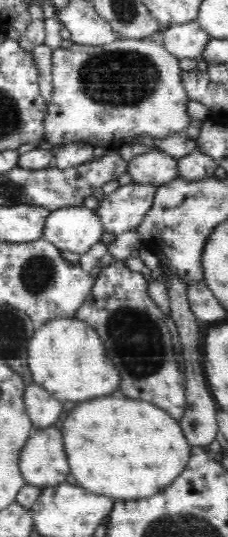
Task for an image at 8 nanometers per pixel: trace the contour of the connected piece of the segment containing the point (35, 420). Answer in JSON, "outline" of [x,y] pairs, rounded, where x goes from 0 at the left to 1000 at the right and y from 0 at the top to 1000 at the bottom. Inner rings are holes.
{"outline":[[[175,715],[110,719],[105,754],[154,799],[237,791],[272,773],[272,750]]]}

